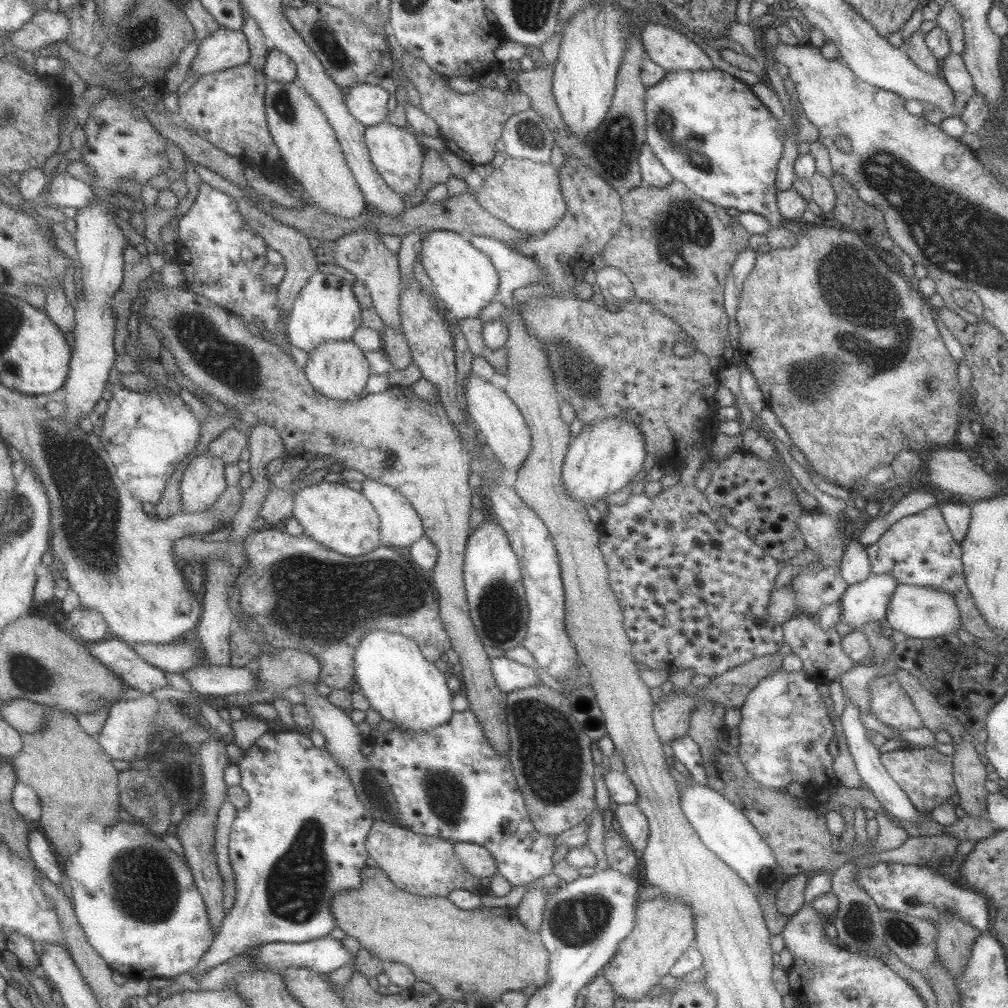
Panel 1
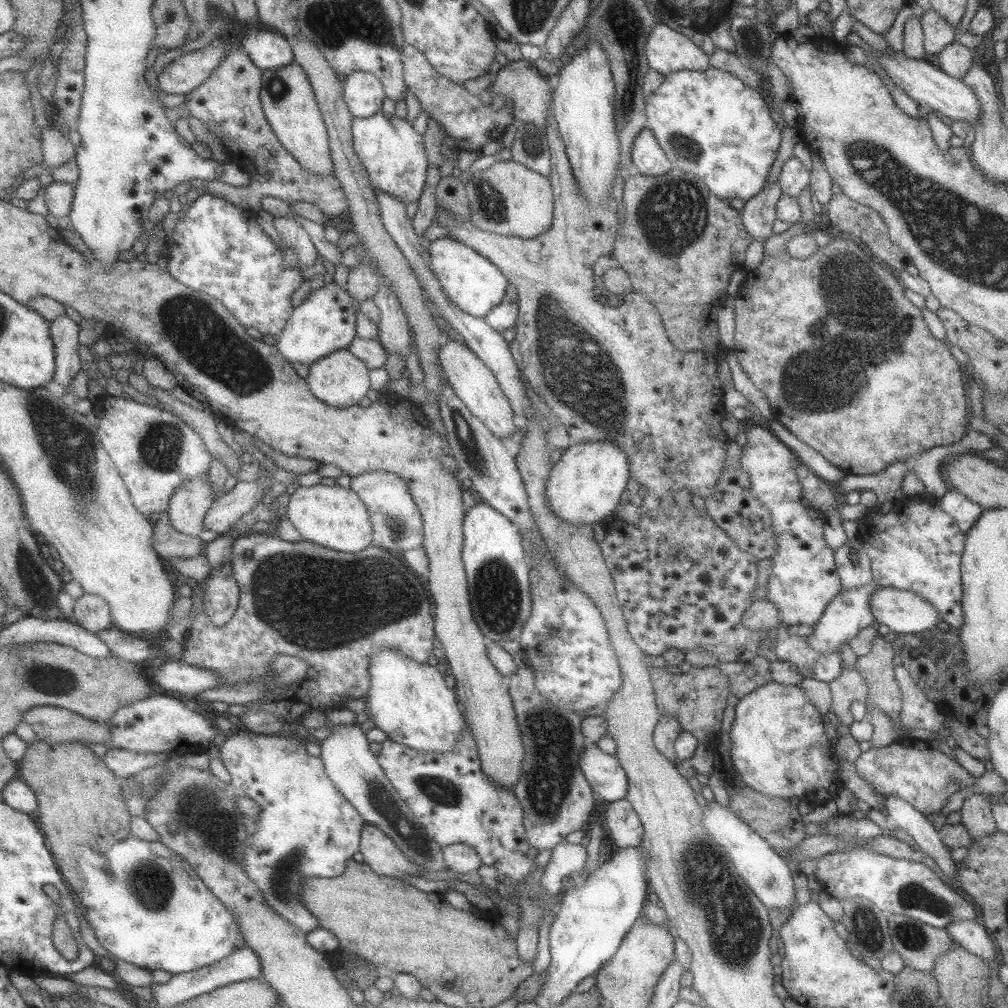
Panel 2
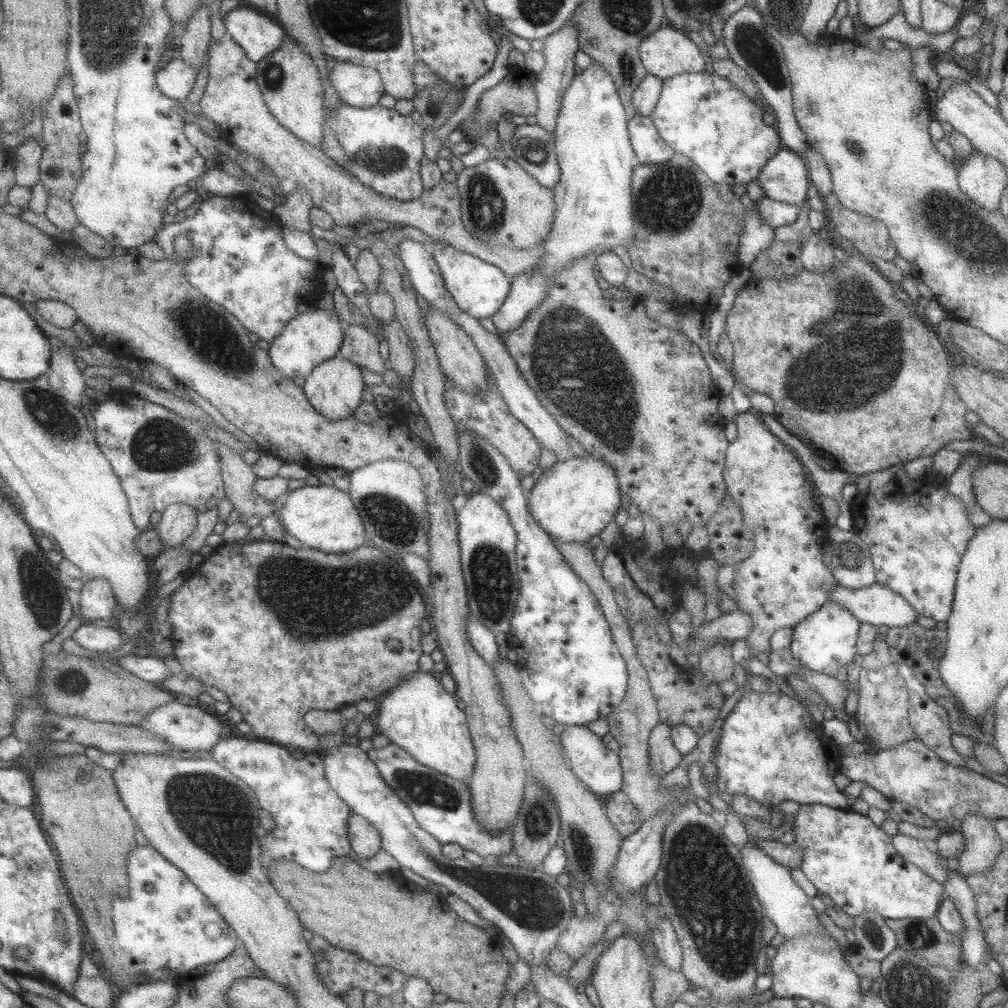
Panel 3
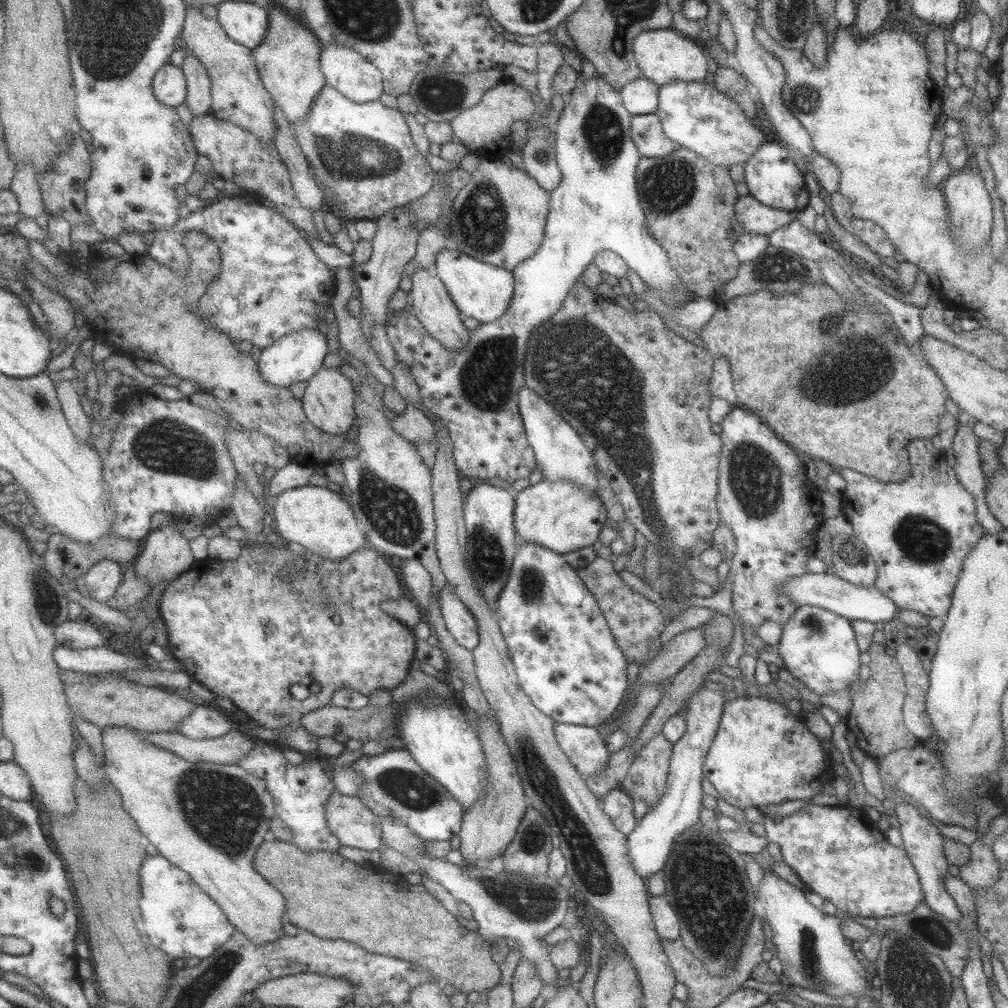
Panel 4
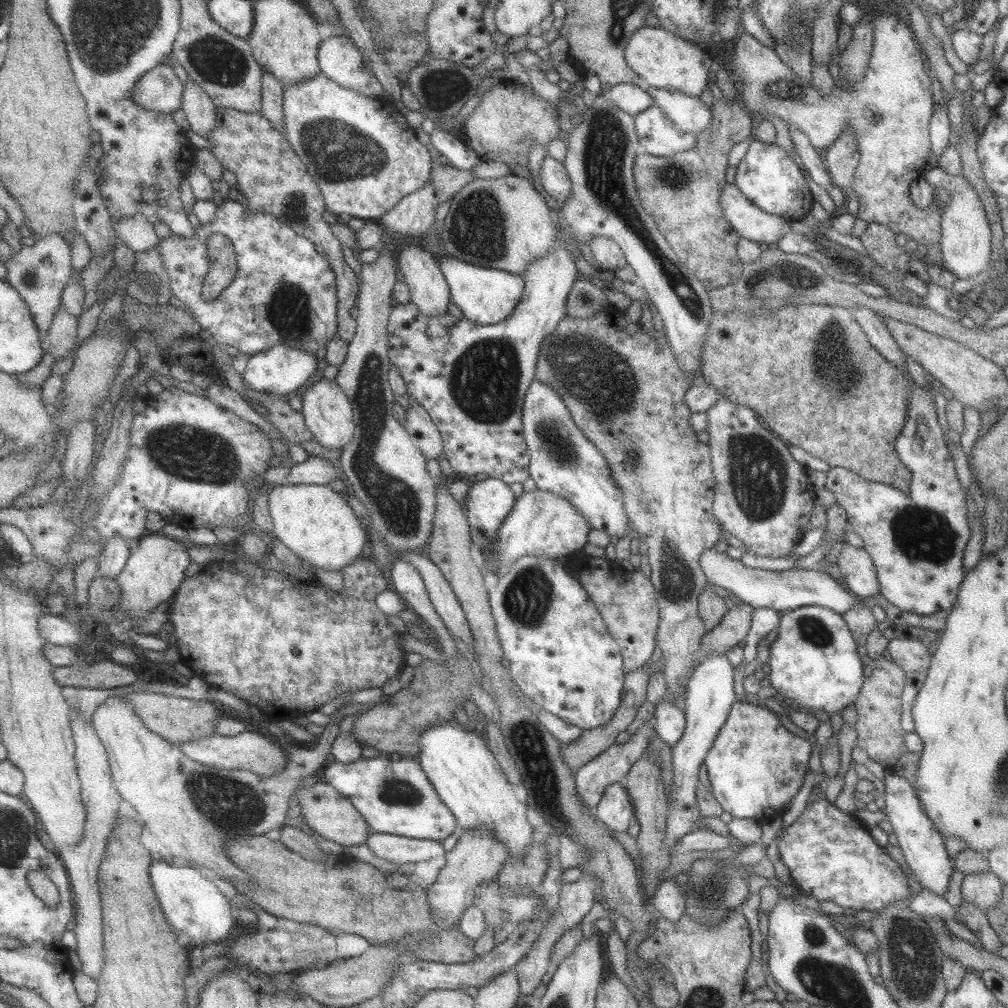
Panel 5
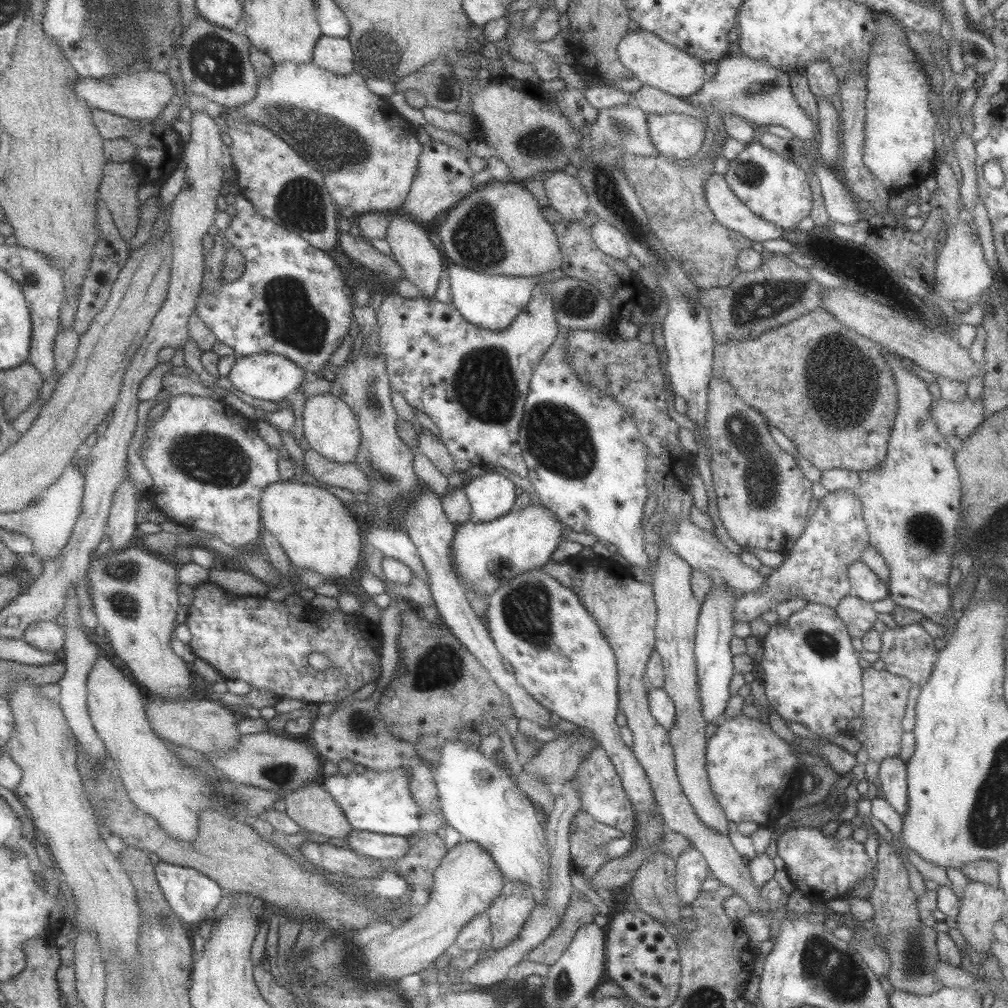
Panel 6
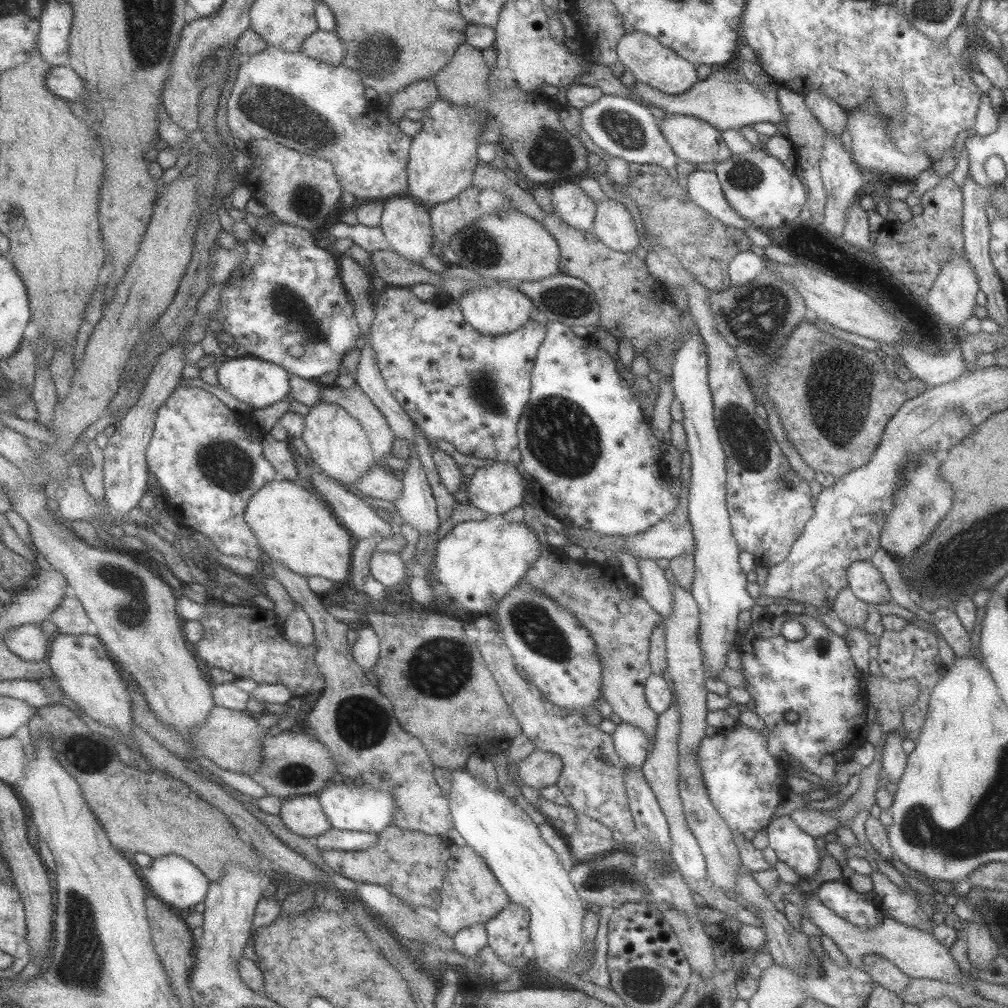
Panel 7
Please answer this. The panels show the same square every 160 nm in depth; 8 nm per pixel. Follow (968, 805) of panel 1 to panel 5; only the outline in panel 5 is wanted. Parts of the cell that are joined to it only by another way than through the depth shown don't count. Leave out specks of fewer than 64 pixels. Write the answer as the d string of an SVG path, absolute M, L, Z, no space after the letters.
M990 870L964 875L960 895L964 902L974 904L981 912L993 908L1002 895L1002 882Z

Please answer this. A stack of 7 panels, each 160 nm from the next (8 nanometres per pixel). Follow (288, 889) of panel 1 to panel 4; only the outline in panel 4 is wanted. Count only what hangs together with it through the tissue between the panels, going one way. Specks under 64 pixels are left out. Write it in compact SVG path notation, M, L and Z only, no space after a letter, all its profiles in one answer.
M257 742L254 750L250 750L237 765L263 780L272 796L274 816L280 818L292 834L289 843L303 852L336 852L341 844L325 824L325 804L334 784L329 771L322 768L316 759L293 765L283 757L279 749Z

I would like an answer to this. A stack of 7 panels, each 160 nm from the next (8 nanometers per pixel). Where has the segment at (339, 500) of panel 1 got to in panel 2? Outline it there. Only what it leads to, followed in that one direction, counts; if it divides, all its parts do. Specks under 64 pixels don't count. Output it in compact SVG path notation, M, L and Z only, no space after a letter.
M316 484L307 487L294 485L289 491L286 505L287 521L303 541L317 544L343 554L363 551L371 542L371 523L364 504L349 487Z

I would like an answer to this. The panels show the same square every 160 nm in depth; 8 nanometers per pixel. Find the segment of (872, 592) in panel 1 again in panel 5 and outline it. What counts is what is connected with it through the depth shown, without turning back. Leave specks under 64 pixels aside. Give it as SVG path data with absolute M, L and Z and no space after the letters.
M801 606L800 608L795 608L794 610L784 612L780 616L779 624L777 626L778 635L776 638L769 643L768 653L769 653L769 672L768 684L775 692L777 692L778 699L791 704L794 708L798 710L803 710L805 712L813 713L820 716L821 718L828 718L831 714L837 714L841 712L845 706L849 704L854 704L858 694L860 693L860 688L863 682L863 662L861 662L861 656L857 654L855 648L857 647L853 636L851 636L850 630L847 628L846 622L843 620L842 614L837 614L831 609L819 607L819 606Z

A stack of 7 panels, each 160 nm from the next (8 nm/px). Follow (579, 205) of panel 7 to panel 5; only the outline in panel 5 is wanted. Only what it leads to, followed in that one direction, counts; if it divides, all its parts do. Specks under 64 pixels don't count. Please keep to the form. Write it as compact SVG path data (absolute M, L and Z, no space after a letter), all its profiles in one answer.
M547 154L541 164L539 179L543 190L555 202L561 203L568 200L569 195L571 195L571 182L562 162Z

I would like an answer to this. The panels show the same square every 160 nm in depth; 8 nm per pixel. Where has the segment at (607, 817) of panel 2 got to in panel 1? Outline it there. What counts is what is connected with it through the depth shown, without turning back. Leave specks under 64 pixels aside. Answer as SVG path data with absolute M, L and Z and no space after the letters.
M635 804L617 805L613 812L613 821L631 848L634 848L636 852L645 848L648 824Z

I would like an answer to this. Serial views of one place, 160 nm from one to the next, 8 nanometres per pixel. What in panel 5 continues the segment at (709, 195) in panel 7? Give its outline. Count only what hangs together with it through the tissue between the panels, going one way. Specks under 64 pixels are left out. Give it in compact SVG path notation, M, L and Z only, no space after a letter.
M733 184L723 186L718 201L725 220L745 239L765 245L777 242L790 231L790 221L763 212L751 204Z

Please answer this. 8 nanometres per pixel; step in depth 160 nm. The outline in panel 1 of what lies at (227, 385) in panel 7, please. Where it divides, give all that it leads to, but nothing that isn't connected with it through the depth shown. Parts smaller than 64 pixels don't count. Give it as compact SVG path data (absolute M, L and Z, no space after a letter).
M315 271L297 293L288 312L286 340L291 347L307 354L324 341L350 340L361 326L360 310L350 285L333 274Z

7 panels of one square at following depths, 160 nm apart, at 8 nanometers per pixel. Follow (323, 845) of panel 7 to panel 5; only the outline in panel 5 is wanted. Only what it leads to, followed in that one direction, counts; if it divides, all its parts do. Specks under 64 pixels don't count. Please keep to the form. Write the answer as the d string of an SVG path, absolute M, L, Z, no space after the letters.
M371 832L365 839L364 845L381 860L400 864L414 863L420 860L431 860L443 856L441 841L429 839L412 839L396 834Z

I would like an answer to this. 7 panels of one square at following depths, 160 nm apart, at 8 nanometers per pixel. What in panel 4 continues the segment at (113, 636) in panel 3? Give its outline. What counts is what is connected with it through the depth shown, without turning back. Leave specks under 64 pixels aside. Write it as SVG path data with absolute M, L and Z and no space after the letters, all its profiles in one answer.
M87 617L73 621L67 619L55 627L53 633L58 644L72 649L101 647L105 644L105 639Z

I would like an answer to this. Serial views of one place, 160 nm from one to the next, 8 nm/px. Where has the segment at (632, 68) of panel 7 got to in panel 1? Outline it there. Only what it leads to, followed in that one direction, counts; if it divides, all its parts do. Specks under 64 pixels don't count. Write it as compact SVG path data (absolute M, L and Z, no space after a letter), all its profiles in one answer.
M642 20L640 42L644 53L653 63L667 71L713 70L711 60L702 52L695 41L678 30L661 24Z

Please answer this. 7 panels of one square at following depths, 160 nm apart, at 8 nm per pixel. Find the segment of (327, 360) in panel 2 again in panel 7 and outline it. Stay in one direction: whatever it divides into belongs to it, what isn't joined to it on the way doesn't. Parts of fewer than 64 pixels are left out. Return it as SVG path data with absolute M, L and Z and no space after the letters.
M318 402L309 407L303 422L301 437L308 448L310 459L334 481L355 485L356 480L375 465L365 431L340 406Z

